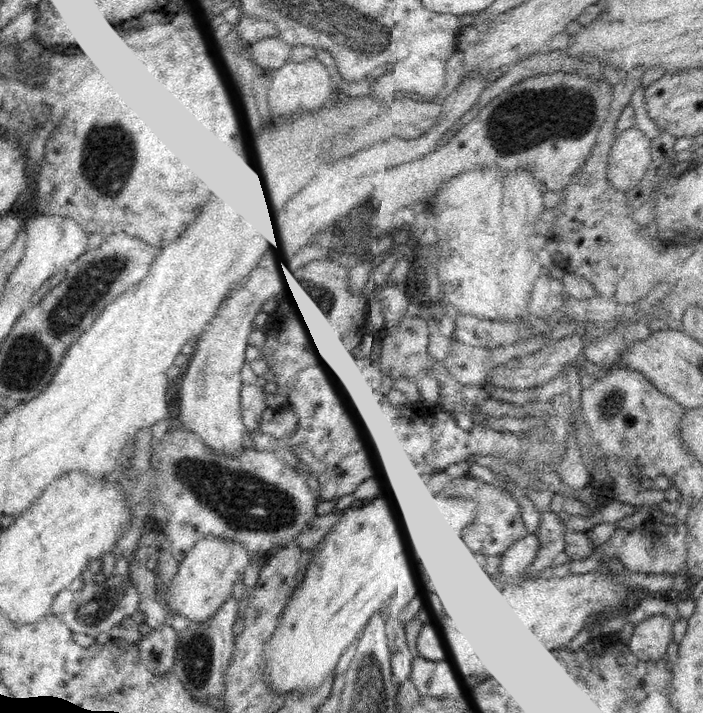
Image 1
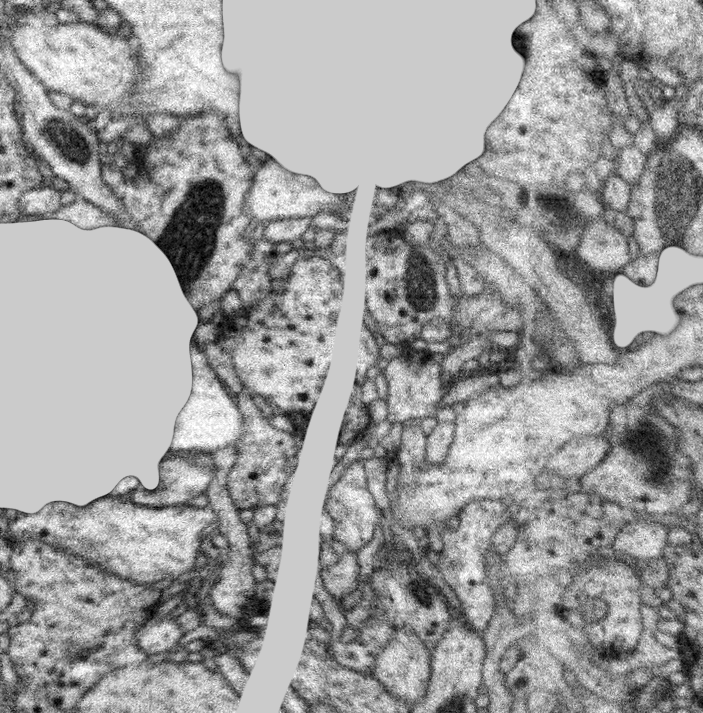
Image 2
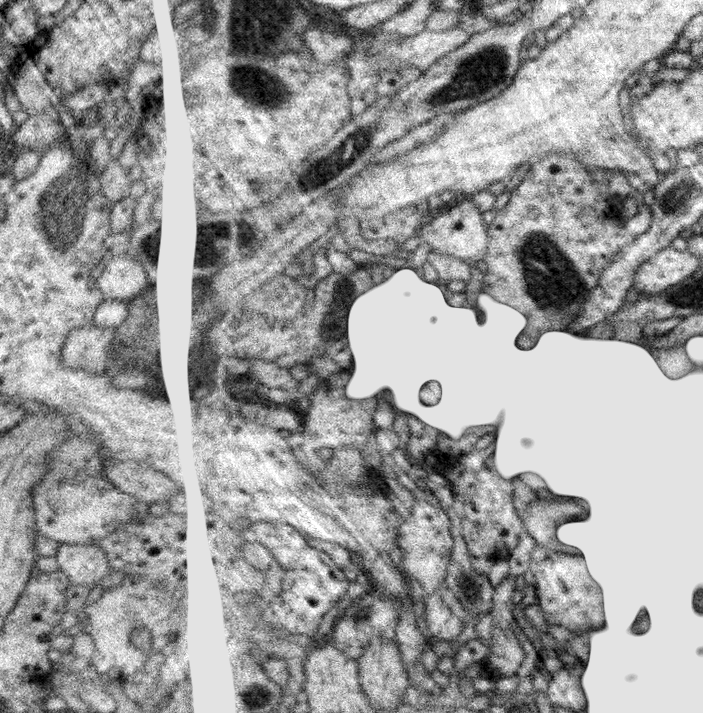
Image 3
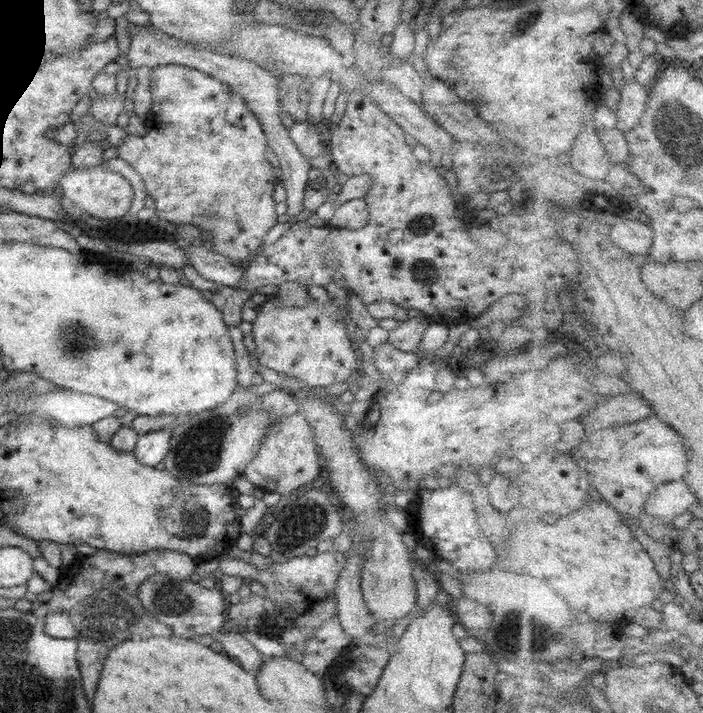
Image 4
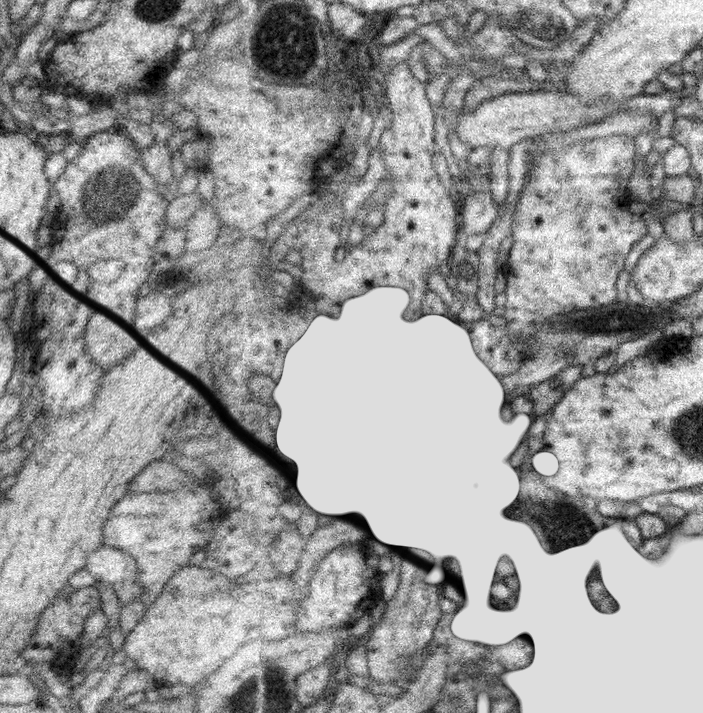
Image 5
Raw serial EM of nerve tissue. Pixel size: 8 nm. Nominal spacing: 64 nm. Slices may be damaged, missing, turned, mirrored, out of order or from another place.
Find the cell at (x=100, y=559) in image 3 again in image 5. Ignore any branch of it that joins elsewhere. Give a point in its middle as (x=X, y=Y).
(x=112, y=565)

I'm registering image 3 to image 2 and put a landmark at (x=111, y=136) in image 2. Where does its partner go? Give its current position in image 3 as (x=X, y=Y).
(x=640, y=190)

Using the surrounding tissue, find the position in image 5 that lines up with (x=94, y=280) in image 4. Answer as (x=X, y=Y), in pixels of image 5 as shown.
(x=677, y=370)

